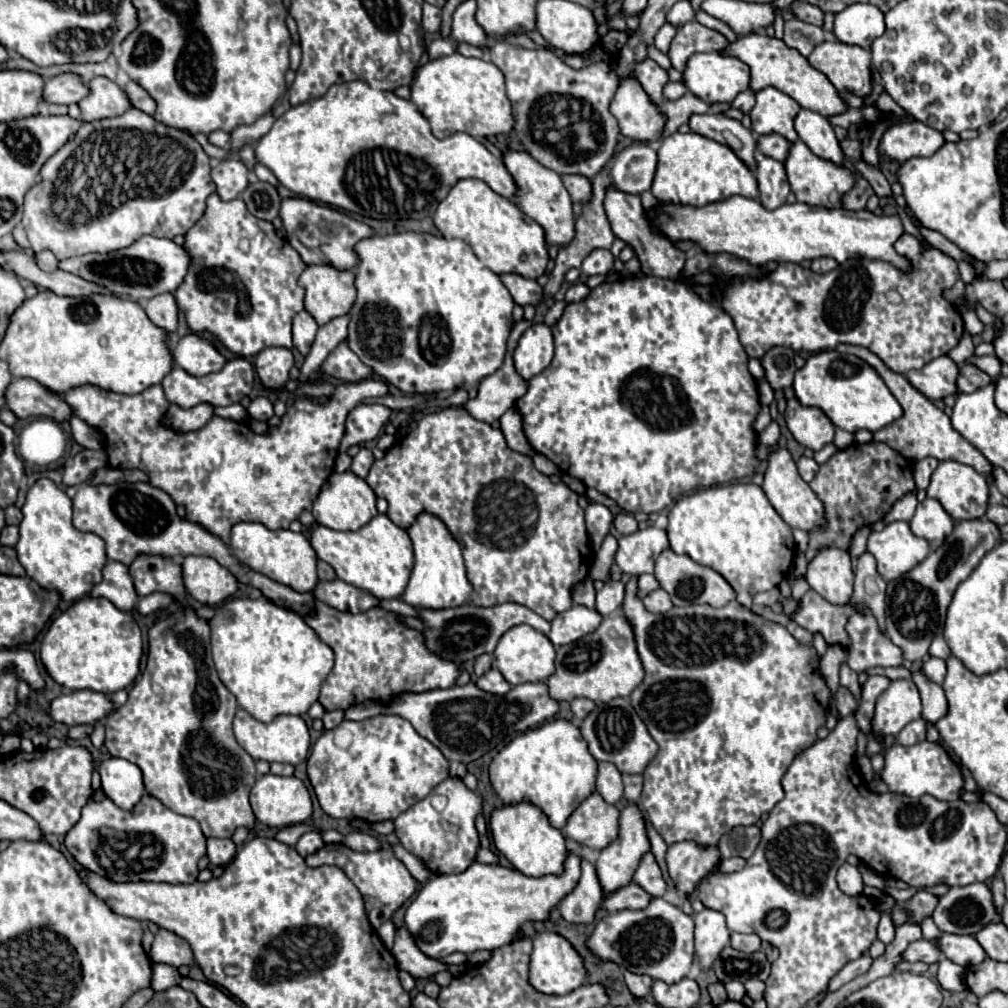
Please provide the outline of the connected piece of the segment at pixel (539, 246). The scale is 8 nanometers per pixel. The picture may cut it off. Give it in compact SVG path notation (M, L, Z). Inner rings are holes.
M480 179L458 181L450 189L448 197L438 205L434 213L434 225L446 239L466 241L482 265L496 275L516 273L526 279L538 279L546 271L548 243L544 229L516 203L500 197ZM522 255L528 255L528 259L522 261Z

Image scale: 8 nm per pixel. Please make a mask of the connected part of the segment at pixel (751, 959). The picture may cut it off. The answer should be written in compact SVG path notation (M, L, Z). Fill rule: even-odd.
M728 945L722 951L722 957L714 961L712 971L716 973L720 983L730 983L730 981L746 983L748 979L766 981L770 977L770 961L764 951L742 953Z

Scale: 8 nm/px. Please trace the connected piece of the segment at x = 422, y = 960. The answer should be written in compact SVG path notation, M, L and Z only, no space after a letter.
M406 927L398 929L392 953L394 953L396 961L398 961L398 967L402 971L408 971L414 979L430 979L440 971L450 971L452 975L458 975L458 971L460 971L460 967L456 967L456 965L448 965L444 961L426 957L418 949L414 937L410 935L410 931Z

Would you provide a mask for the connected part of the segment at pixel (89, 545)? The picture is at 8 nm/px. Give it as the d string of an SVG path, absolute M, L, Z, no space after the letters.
M38 479L28 489L22 515L16 553L28 577L46 589L58 589L64 601L78 601L88 595L102 581L106 543L102 537L82 533L72 525L72 499L52 479Z

